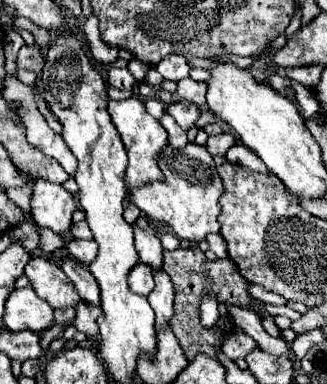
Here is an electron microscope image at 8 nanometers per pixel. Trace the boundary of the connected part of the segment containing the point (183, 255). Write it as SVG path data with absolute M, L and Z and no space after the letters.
M176 249L176 251L164 251L164 271L170 275L174 285L174 319L170 321L172 333L180 341L188 361L192 361L198 353L206 353L210 357L218 357L222 351L222 341L226 335L234 333L238 327L232 321L230 315L216 321L210 329L200 323L200 303L204 297L216 297L218 303L234 305L234 307L246 307L250 311L256 311L254 297L248 291L248 283L238 273L234 261L230 259L216 259L208 261L200 249Z

